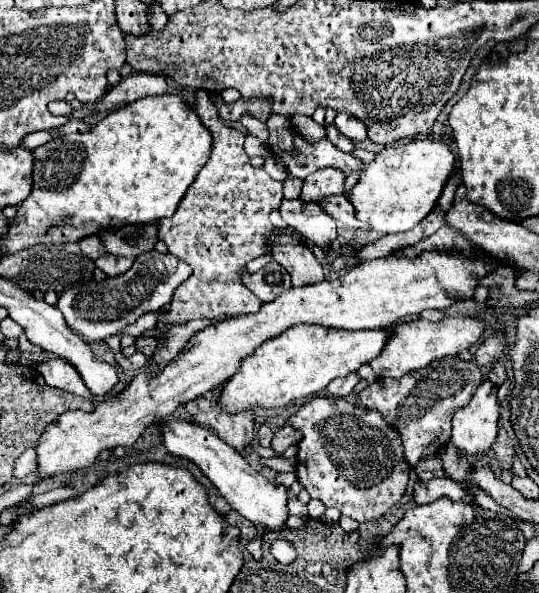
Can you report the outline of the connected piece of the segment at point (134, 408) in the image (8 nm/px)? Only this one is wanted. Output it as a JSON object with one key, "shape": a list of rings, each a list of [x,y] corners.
{"shape":[[[423,252],[423,256],[417,258],[387,256],[361,262],[337,280],[291,288],[273,302],[263,304],[255,314],[225,318],[219,324],[195,332],[185,348],[163,370],[143,370],[121,392],[97,402],[91,412],[64,412],[61,418],[49,424],[35,448],[37,470],[41,476],[75,472],[91,466],[97,454],[105,448],[131,446],[149,426],[165,422],[179,406],[205,396],[215,386],[231,378],[245,356],[291,326],[317,324],[343,330],[387,328],[409,314],[419,314],[427,308],[443,310],[451,306],[453,300],[471,298],[479,278],[483,278],[491,268],[493,266],[481,260],[471,262],[461,254],[449,256],[445,252]]]}

